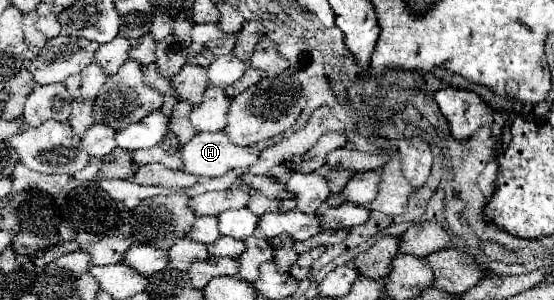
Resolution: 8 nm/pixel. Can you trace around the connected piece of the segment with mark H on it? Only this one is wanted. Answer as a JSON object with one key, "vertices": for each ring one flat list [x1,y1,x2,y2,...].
{"vertices":[[199,132,183,146,183,170,197,176,223,176,233,168,249,168,259,160,253,146,237,146,225,132]]}

